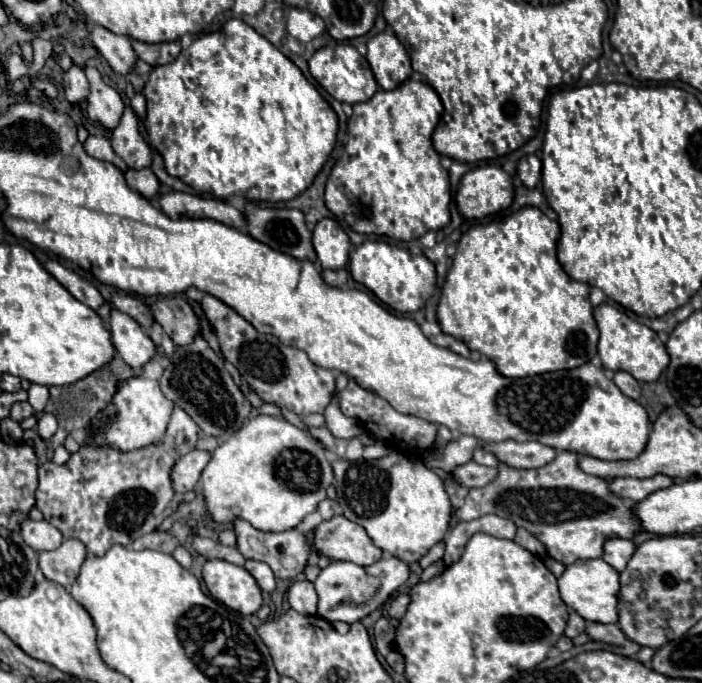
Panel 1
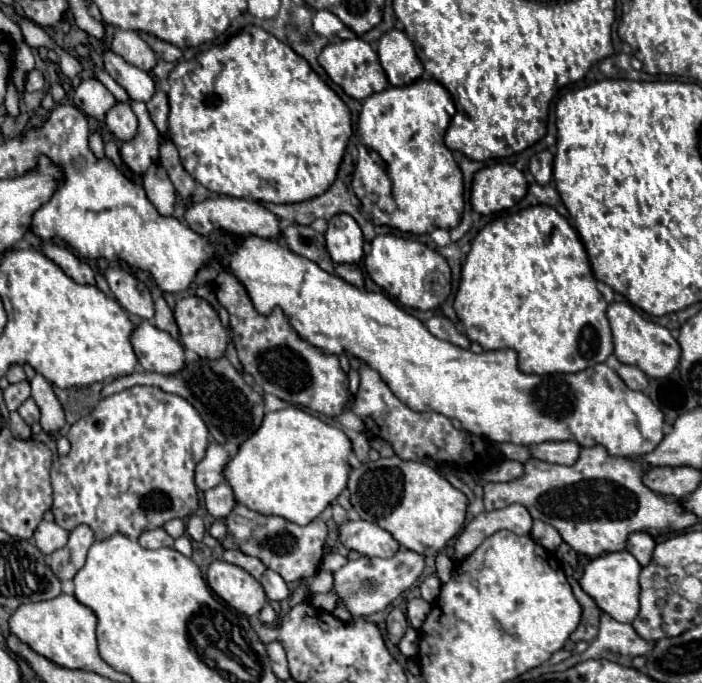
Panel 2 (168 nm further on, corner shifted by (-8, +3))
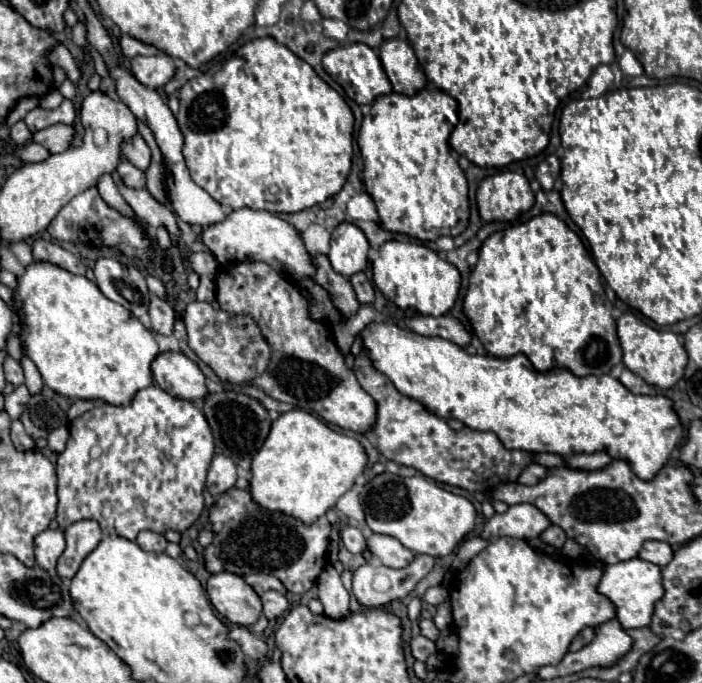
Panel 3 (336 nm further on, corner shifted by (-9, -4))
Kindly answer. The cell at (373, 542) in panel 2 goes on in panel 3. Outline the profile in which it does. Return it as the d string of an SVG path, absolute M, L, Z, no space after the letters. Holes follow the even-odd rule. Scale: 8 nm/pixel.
M373 534L371 538L367 538L367 546L369 546L369 552L373 556L377 556L381 560L381 564L385 564L389 568L405 568L415 558L415 554L393 536Z

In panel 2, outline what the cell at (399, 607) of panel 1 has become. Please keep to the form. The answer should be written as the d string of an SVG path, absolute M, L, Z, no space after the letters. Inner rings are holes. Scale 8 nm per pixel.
M418 597L418 599L410 599L410 601L408 601L406 617L408 617L408 621L410 621L410 625L412 625L414 629L422 625L422 621L424 621L426 613L430 611L430 607L432 607L432 605L430 605L428 601L424 601L422 597Z

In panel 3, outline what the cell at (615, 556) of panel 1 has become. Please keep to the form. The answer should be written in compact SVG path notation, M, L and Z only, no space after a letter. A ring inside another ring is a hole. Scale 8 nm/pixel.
M647 540L639 552L639 558L651 562L651 564L657 564L657 566L667 566L673 558L673 552L671 552L671 546L667 542L659 542L659 540Z

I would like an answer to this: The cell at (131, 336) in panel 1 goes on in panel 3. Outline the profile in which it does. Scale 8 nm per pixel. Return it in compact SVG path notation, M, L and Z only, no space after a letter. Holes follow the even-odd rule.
M175 352L159 354L153 362L153 376L155 382L173 398L189 402L205 400L207 394L205 374L185 354Z

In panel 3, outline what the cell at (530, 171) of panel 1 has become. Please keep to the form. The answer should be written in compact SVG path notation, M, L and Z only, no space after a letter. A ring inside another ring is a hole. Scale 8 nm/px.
M547 158L543 164L539 164L537 172L535 172L535 178L539 180L539 184L543 186L543 190L551 190L553 184L555 184L555 178L557 178L557 158Z

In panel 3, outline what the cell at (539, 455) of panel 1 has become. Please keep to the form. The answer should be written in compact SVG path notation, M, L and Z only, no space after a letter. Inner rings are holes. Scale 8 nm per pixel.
M595 452L595 454L573 454L565 458L569 468L579 468L579 470L603 470L613 462L613 458L605 452Z

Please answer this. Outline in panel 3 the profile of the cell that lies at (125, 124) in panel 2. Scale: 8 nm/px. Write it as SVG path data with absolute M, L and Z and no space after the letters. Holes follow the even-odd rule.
M139 134L123 144L123 154L125 154L125 158L127 158L129 162L133 162L133 166L137 166L141 172L145 172L145 170L149 168L151 150L149 150L149 146L145 144L145 140L143 140Z

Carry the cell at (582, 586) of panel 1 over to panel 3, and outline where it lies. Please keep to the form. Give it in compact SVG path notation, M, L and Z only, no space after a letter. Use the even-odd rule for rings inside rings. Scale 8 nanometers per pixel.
M633 558L619 564L609 564L603 570L599 592L605 594L617 608L617 620L621 626L627 628L643 628L651 624L651 616L655 610L655 602L663 598L663 578L661 578L661 566L655 566L651 562L645 562L641 558Z

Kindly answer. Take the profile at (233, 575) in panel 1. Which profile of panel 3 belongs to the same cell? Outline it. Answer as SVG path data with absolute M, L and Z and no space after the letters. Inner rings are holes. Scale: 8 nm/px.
M213 574L205 590L213 608L237 626L251 626L261 616L261 598L237 574Z

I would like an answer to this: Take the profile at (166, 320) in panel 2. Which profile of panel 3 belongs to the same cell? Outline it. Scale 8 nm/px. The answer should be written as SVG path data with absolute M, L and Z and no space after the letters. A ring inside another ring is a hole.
M151 296L151 304L149 304L149 318L151 318L151 326L155 332L159 334L171 334L173 332L173 320L175 320L175 312L171 308L169 302Z

